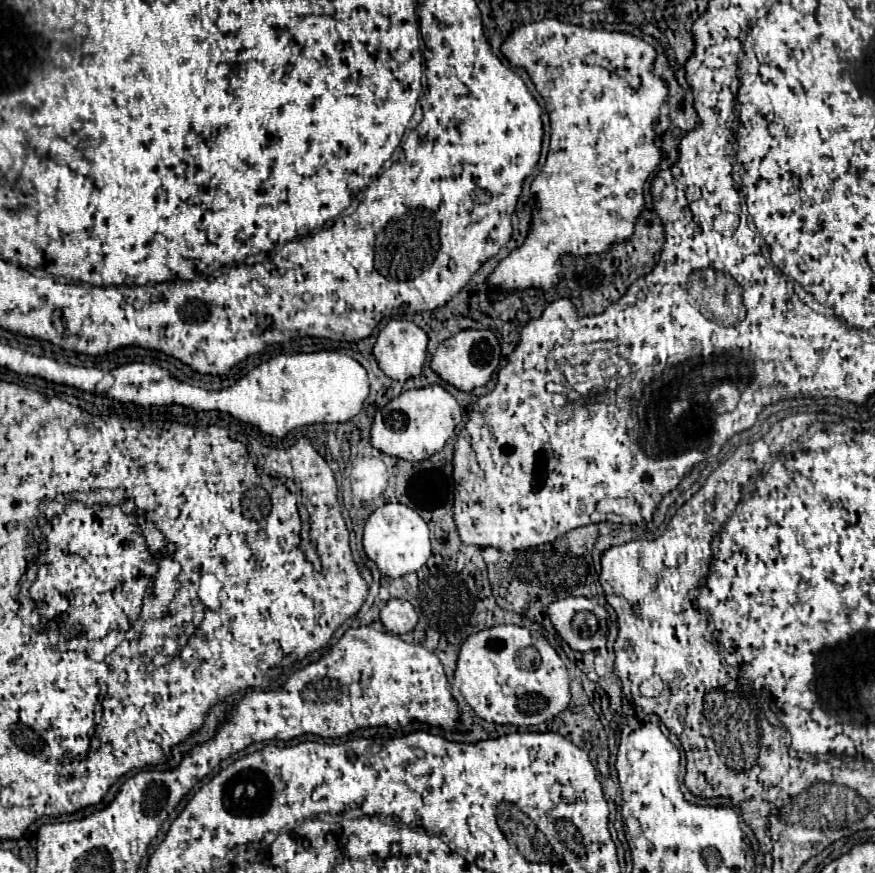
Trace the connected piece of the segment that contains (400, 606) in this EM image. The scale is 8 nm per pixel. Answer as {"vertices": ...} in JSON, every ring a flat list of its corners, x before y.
{"vertices":[[390,599,380,611,380,619,382,619,382,625,396,635,412,631,418,623,418,615,414,607,404,599]]}

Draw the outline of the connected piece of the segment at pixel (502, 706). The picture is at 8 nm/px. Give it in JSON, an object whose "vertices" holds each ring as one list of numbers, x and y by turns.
{"vertices":[[496,625,470,635,454,671,454,687,484,721,500,725,540,725,570,703,568,671,554,647,540,635,518,625]]}

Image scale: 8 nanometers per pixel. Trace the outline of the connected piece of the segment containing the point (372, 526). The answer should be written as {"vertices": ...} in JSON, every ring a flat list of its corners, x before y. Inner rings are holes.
{"vertices":[[386,503,378,507,364,525,362,547,368,559,376,563,376,567,386,577,402,577,406,573,418,571,430,557,430,531,424,519,402,503]]}

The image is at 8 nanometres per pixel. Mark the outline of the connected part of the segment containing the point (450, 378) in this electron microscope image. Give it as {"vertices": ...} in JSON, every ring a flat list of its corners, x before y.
{"vertices":[[466,329,466,331,456,333,454,337,446,339,444,343,440,343,436,353,432,355,430,367,436,375,440,375,452,387,470,393,472,389,484,387,490,381,498,363,500,363,500,343,494,337,494,333,492,331]]}

